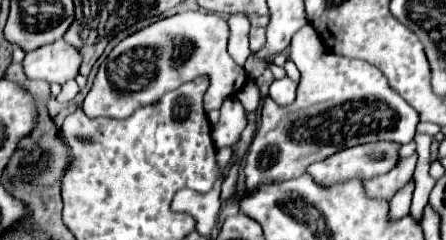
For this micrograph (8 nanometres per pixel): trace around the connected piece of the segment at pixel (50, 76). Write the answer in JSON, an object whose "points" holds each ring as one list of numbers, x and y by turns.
{"points":[[58,40,28,52,24,58,24,72,32,80,46,80,64,84,78,76,82,64,82,54,68,44,66,40]]}

